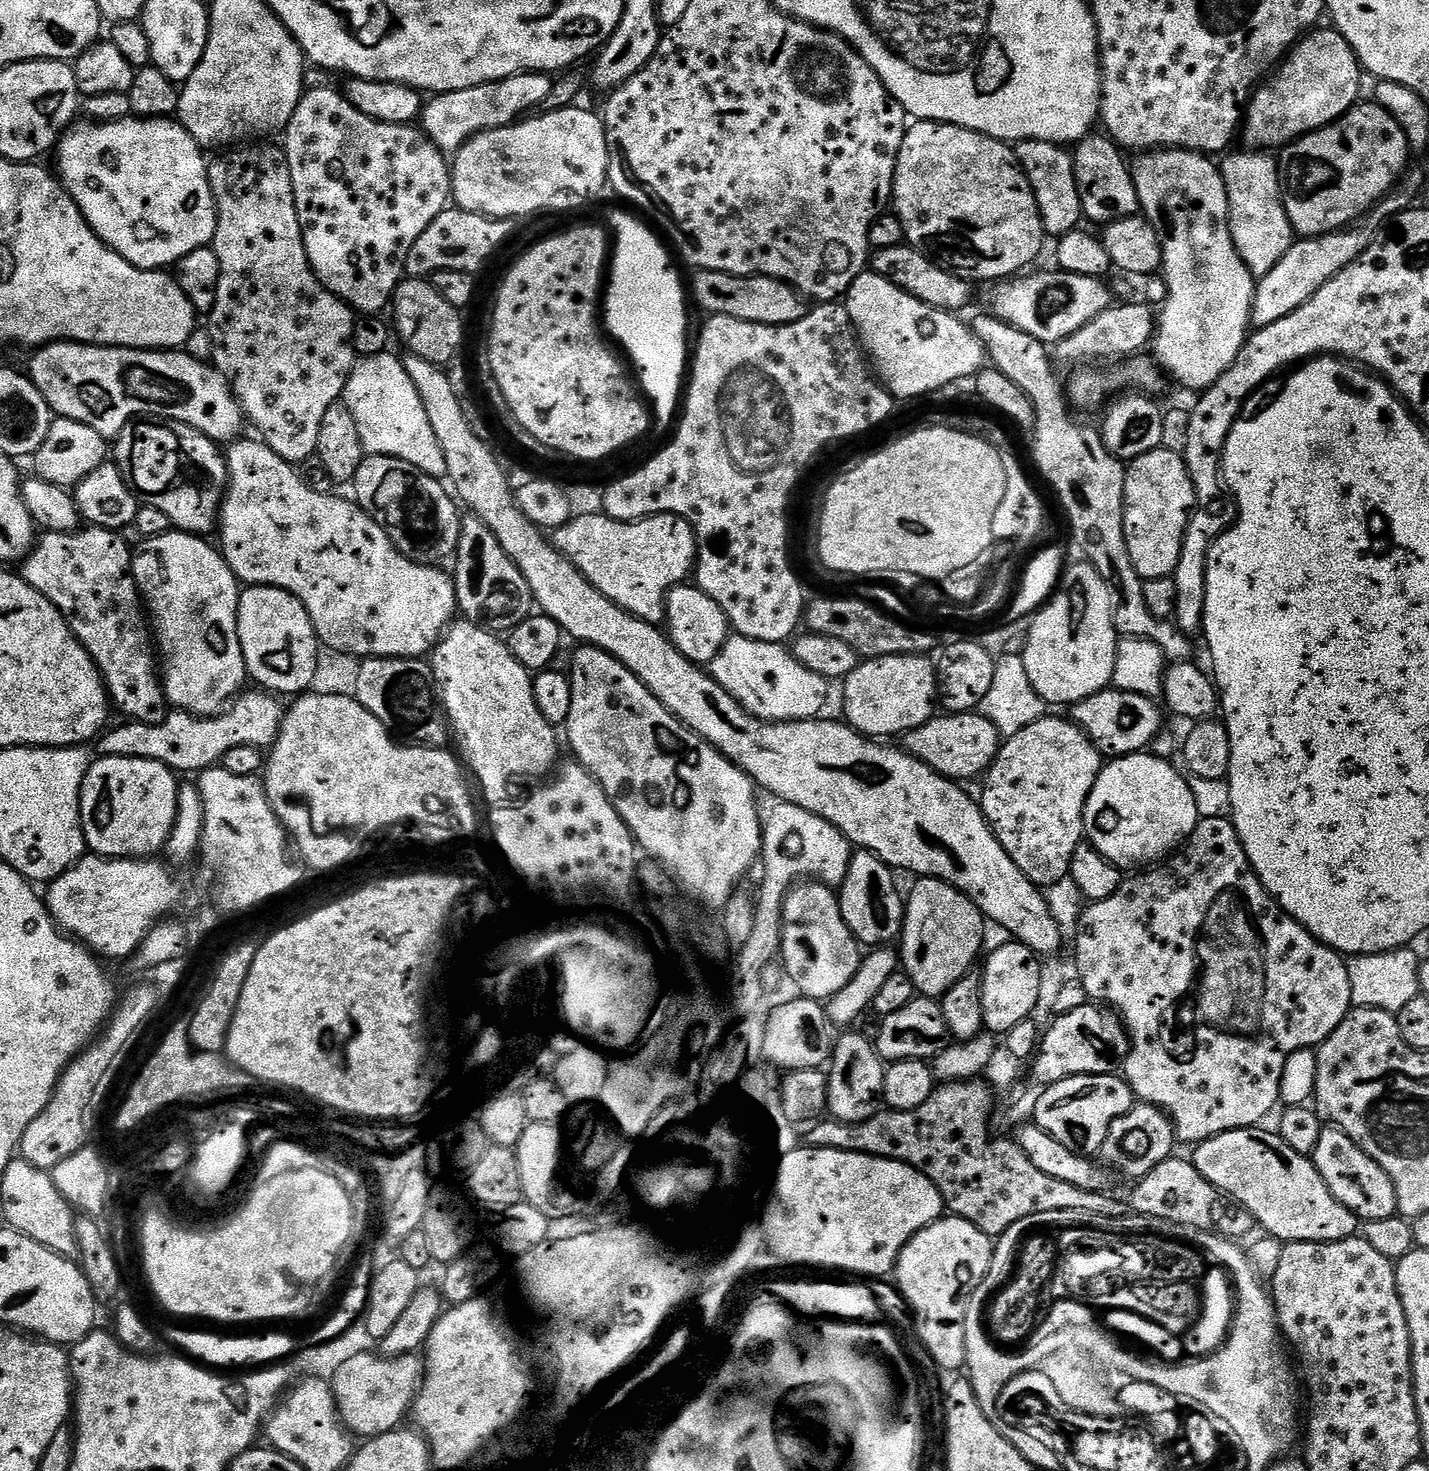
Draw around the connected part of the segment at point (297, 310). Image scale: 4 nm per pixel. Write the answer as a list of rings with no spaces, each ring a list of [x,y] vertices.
[[[256,142],[251,146],[236,146],[231,150],[224,150],[220,156],[208,165],[208,181],[212,197],[216,203],[216,233],[212,239],[211,247],[218,258],[218,290],[214,298],[212,311],[207,313],[206,329],[209,338],[212,340],[211,363],[217,372],[224,377],[228,388],[231,389],[236,403],[244,419],[253,428],[255,435],[264,443],[267,448],[274,450],[278,458],[286,463],[299,466],[304,460],[313,459],[318,446],[318,429],[322,426],[322,418],[326,410],[330,410],[332,404],[337,403],[344,395],[344,388],[348,385],[348,379],[356,366],[358,355],[352,348],[352,331],[355,328],[353,309],[342,302],[314,274],[310,262],[306,258],[306,246],[302,242],[302,226],[298,222],[298,210],[294,206],[294,186],[290,182],[290,162],[286,158],[283,147],[276,148],[272,142]]]

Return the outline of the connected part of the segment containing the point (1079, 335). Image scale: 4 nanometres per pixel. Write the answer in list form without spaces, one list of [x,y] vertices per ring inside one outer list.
[[[1116,302],[1112,307],[1102,310],[1102,314],[1098,314],[1098,318],[1090,318],[1090,322],[1086,322],[1086,326],[1082,326],[1082,330],[1074,330],[1074,334],[1070,334],[1070,338],[1062,338],[1054,345],[1055,359],[1061,365],[1063,365],[1062,363],[1068,364],[1071,360],[1080,360],[1076,362],[1114,362],[1119,358],[1131,358],[1143,353],[1144,347],[1147,344],[1149,347],[1154,340],[1154,308],[1148,304],[1136,303]]]

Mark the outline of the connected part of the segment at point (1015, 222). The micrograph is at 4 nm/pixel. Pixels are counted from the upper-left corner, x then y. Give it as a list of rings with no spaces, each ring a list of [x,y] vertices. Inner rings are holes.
[[[916,120],[909,123],[904,134],[902,150],[898,154],[896,173],[892,183],[892,194],[890,204],[894,209],[894,215],[902,222],[905,241],[912,246],[923,246],[937,261],[950,266],[951,271],[963,276],[969,282],[977,282],[976,280],[999,282],[1015,277],[1017,274],[1023,273],[1029,266],[1032,266],[1027,266],[1027,264],[1034,263],[1036,255],[1044,248],[1046,233],[1042,226],[1042,218],[1038,214],[1038,202],[1034,198],[1034,190],[1030,186],[1026,174],[1016,161],[1015,151],[1005,141],[995,140],[981,132],[975,132],[969,128],[959,128],[957,124],[939,124],[936,120]]]

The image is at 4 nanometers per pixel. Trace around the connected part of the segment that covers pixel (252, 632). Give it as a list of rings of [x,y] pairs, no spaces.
[[[248,586],[241,591],[234,639],[240,645],[245,673],[253,676],[261,689],[272,694],[300,694],[311,685],[318,659],[316,631],[302,602],[283,588]]]

